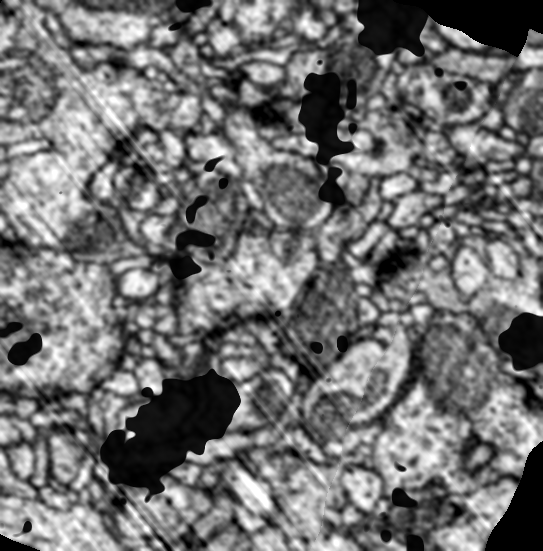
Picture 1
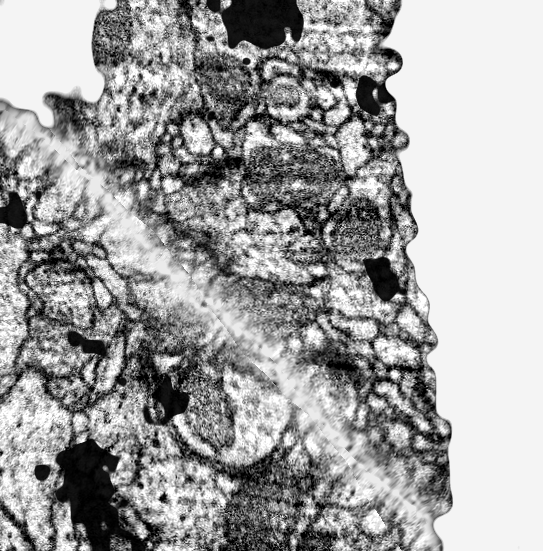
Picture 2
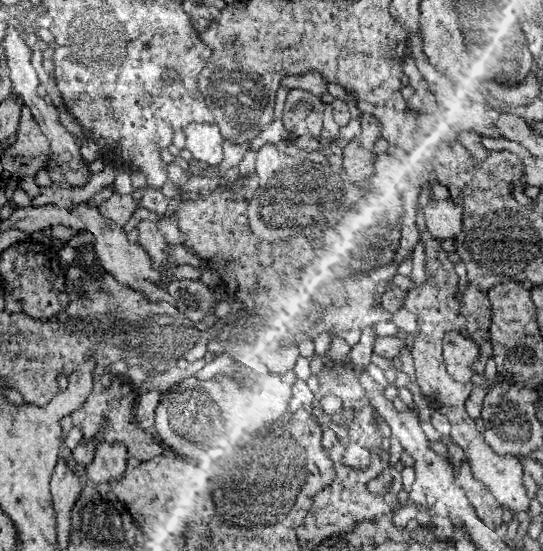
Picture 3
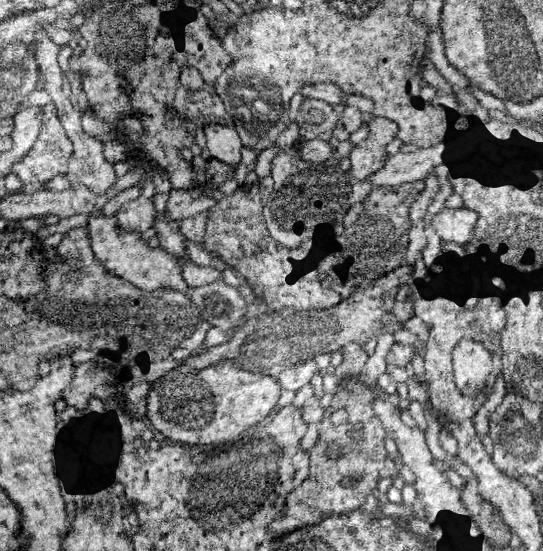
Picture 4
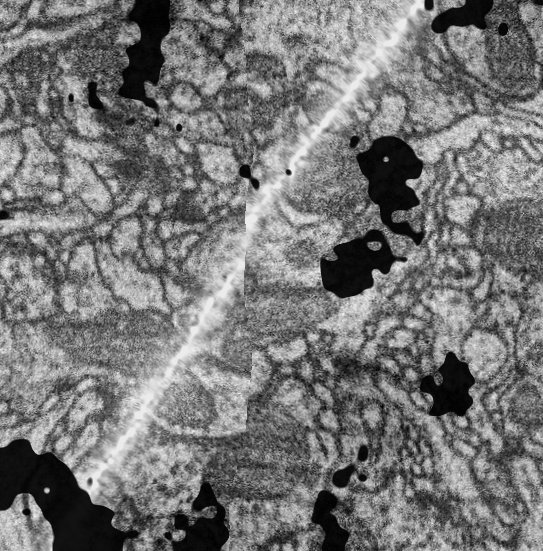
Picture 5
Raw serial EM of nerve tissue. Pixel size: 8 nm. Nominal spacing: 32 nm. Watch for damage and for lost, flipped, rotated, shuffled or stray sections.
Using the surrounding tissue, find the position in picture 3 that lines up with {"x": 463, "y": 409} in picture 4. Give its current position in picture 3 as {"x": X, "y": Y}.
{"x": 454, "y": 393}

